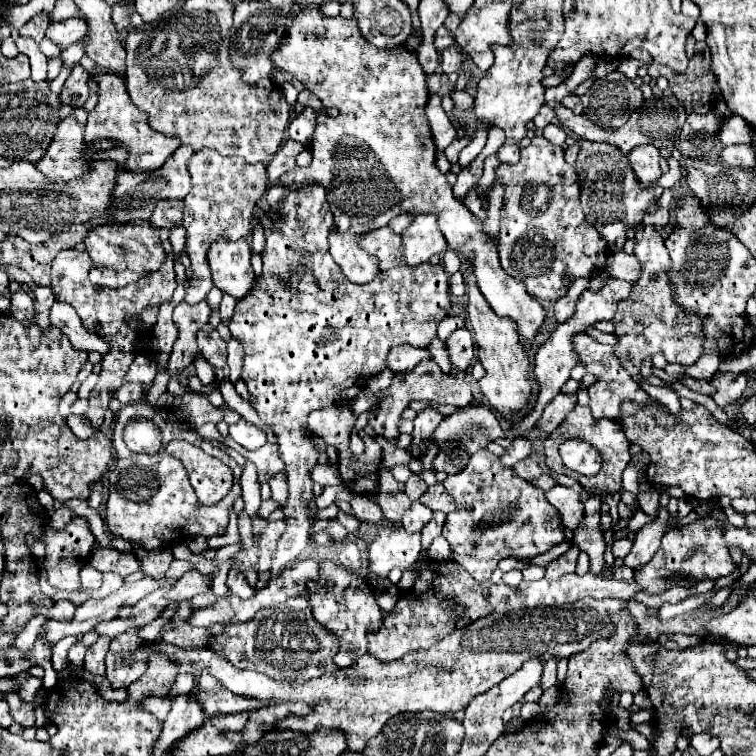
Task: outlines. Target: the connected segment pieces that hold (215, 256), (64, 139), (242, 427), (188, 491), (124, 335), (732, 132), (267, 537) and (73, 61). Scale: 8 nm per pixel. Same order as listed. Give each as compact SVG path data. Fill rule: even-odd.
M245 239L215 241L209 249L213 285L235 299L243 299L255 281L251 267L251 247Z
M69 115L57 125L57 133L45 151L45 157L41 157L35 167L39 173L43 173L49 181L63 179L69 181L73 177L81 177L91 163L91 159L83 159L81 151L97 153L97 151L107 151L111 141L97 141L93 149L87 149L83 141L83 131L77 125L75 115Z
M241 419L241 421L235 423L235 425L229 425L229 435L231 435L239 445L243 445L245 449L259 449L261 445L267 443L265 433L259 431L255 425L247 423L245 419Z
M189 429L189 437L193 445L201 445L201 449L217 459L221 459L235 475L233 489L227 497L223 497L219 503L205 507L197 501L193 487L189 483L185 467L173 459L171 455L161 449L157 455L153 455L153 461L149 455L131 455L121 457L121 461L115 463L115 471L109 473L109 499L107 499L107 529L113 537L121 537L129 541L131 545L145 545L145 549L153 551L157 547L173 543L181 543L191 535L223 535L229 523L229 511L235 503L235 499L241 495L241 467L227 457L223 451L211 447L209 443L203 443L203 439L197 435L195 429Z
M65 249L65 251L61 251L53 259L51 289L53 289L55 301L73 305L75 311L79 313L85 329L89 329L91 333L97 333L105 343L111 345L109 353L103 355L103 359L101 359L102 370L99 373L99 379L101 380L99 382L103 383L99 387L95 387L95 393L89 397L89 405L91 405L89 419L91 419L93 427L99 429L101 423L103 423L103 413L99 413L97 407L101 407L101 404L107 407L114 395L113 390L120 388L125 383L125 376L129 367L131 367L131 363L133 363L133 359L141 353L135 347L143 345L139 341L143 341L145 331L147 331L147 339L149 339L149 333L151 333L151 329L129 329L127 319L129 317L137 317L149 306L159 307L163 303L169 303L171 295L173 295L173 291L177 287L177 275L173 271L173 253L167 253L165 261L163 261L163 267L159 271L145 275L141 281L137 281L133 285L127 285L124 288L114 290L105 289L105 287L89 283L88 273L91 266L89 265L89 260L91 259L87 253L81 253L77 249ZM97 393L99 393L100 397L95 397Z
M729 115L729 117L723 117L719 123L717 141L721 141L723 145L733 145L733 143L751 145L755 141L755 135L753 135L753 129L749 129L749 125L741 117Z
M271 521L267 525L267 529L259 535L259 563L253 567L257 573L263 573L263 571L269 571L271 567L271 557L273 557L273 551L277 547L277 539L281 537L285 529L285 521Z
M75 42L73 45L63 50L62 52L65 52L65 56L63 55L63 62L65 66L77 65L79 60L85 54L81 42Z

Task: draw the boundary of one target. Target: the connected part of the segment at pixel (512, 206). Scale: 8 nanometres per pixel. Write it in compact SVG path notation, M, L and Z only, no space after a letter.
M531 141L525 149L521 149L521 161L517 165L499 165L497 169L497 177L501 181L505 181L505 201L503 201L503 209L501 209L501 231L497 235L497 243L499 243L499 259L501 259L501 267L513 275L515 279L523 281L527 287L527 293L539 301L557 301L559 297L563 297L569 289L569 285L579 279L579 277L587 277L591 269L599 269L605 267L605 259L607 259L607 245L605 241L597 235L597 231L585 223L581 205L579 205L579 181L577 181L577 173L575 167L567 165L563 159L563 147L559 145L551 145L547 141Z

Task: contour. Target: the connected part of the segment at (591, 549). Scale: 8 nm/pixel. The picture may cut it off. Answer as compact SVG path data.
M583 491L581 493L583 505L585 505L585 523L583 527L579 525L579 531L575 531L575 543L581 547L581 551L585 551L591 557L591 571L593 573L601 573L605 561L603 561L603 553L605 553L605 539L603 533L599 529L599 507L601 507L601 497Z

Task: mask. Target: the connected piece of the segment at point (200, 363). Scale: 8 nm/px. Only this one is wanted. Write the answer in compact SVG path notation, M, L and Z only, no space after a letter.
M197 352L197 355L195 355L195 357L193 358L193 365L198 369L197 376L201 383L204 386L210 384L214 379L214 370L210 366L210 364L205 361L200 352Z

